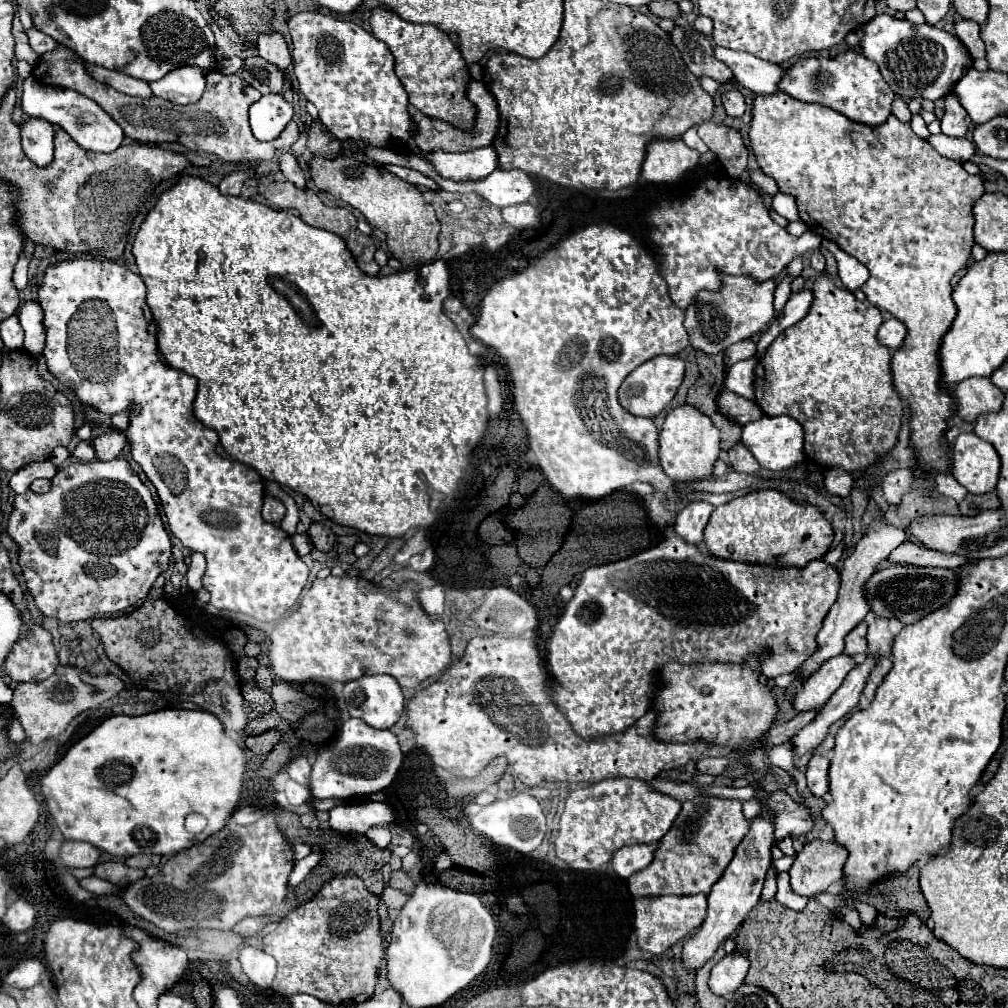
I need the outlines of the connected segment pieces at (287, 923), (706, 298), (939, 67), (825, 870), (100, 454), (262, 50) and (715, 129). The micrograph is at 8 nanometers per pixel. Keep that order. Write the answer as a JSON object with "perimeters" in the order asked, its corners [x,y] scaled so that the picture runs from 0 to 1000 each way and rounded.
{"perimeters":[[[[339,869],[339,871],[327,873],[308,895],[304,895],[304,897],[296,899],[294,903],[290,903],[290,905],[274,919],[272,925],[268,925],[268,927],[262,929],[262,944],[268,946],[268,948],[272,948],[274,954],[276,954],[276,966],[274,966],[274,972],[272,972],[272,982],[274,982],[276,986],[280,986],[280,988],[292,988],[292,986],[298,986],[298,984],[310,986],[310,988],[313,988],[315,992],[319,992],[319,994],[323,994],[323,996],[329,996],[329,998],[349,998],[349,996],[359,996],[359,994],[363,994],[363,992],[369,988],[369,984],[371,984],[371,978],[373,978],[373,974],[375,974],[375,968],[373,968],[373,966],[375,966],[375,960],[377,960],[379,954],[381,954],[381,938],[383,938],[383,933],[381,933],[381,929],[379,929],[379,923],[377,923],[377,909],[375,909],[375,897],[377,897],[377,895],[385,895],[385,889],[383,889],[381,885],[379,885],[379,887],[369,887],[369,885],[361,879],[361,875],[359,875],[355,869]]],[[[720,276],[718,286],[712,292],[704,292],[702,288],[696,288],[688,304],[681,306],[681,315],[679,315],[679,325],[683,327],[687,345],[708,353],[720,349],[730,339],[754,331],[770,315],[766,304],[768,286],[770,286],[768,280],[750,282],[744,280],[744,276]]],[[[873,14],[857,24],[857,38],[853,42],[855,54],[873,65],[877,79],[883,83],[887,93],[895,97],[921,97],[931,99],[942,93],[962,67],[964,58],[958,54],[958,46],[948,36],[923,24],[909,26],[899,18],[887,18]]],[[[829,833],[802,835],[784,861],[784,875],[790,887],[806,891],[812,885],[821,883],[827,875],[835,873],[841,843]]],[[[105,427],[101,429],[97,435],[93,435],[93,446],[95,446],[95,454],[97,456],[113,456],[119,446],[125,442],[125,429],[121,427]]],[[[278,32],[258,34],[254,48],[256,48],[256,54],[262,60],[274,63],[280,69],[284,69],[290,63],[290,56],[288,56],[288,50],[286,50],[286,42],[284,42],[284,38]]],[[[696,121],[692,125],[692,135],[712,155],[712,159],[718,163],[722,175],[734,177],[740,171],[742,149],[740,149],[732,129],[718,125],[718,123]]]]}

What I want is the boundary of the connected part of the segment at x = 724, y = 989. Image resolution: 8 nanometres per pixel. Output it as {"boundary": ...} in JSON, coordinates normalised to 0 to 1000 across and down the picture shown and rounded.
{"boundary":[[[732,944],[718,948],[704,966],[704,982],[710,988],[722,988],[726,986],[740,970],[742,964],[742,952],[738,948],[732,948]]]}

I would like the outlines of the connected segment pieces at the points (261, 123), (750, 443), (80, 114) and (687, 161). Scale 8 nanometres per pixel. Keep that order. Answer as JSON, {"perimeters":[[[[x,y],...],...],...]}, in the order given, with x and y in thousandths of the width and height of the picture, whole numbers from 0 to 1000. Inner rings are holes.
{"perimeters":[[[[278,93],[260,95],[248,105],[248,125],[256,139],[272,139],[290,119],[290,105]]],[[[756,413],[738,423],[736,427],[736,440],[748,450],[752,460],[766,468],[784,466],[800,456],[798,452],[798,425],[784,413]]],[[[34,75],[24,79],[24,93],[22,93],[22,109],[28,115],[44,117],[54,125],[60,125],[65,129],[71,139],[81,145],[83,149],[89,151],[111,151],[121,143],[123,131],[121,127],[89,97],[73,91],[73,89],[62,89],[62,87],[52,87],[42,81],[38,81]]],[[[651,137],[641,145],[637,177],[649,183],[669,183],[692,163],[694,153],[679,143],[677,137]]]]}

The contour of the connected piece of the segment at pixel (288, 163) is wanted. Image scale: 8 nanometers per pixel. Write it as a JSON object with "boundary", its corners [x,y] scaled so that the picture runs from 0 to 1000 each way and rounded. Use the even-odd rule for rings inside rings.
{"boundary":[[[284,151],[278,155],[278,169],[282,171],[284,179],[290,181],[294,187],[302,187],[304,185],[304,175],[300,171],[300,167],[294,161],[294,155],[290,151]]]}

